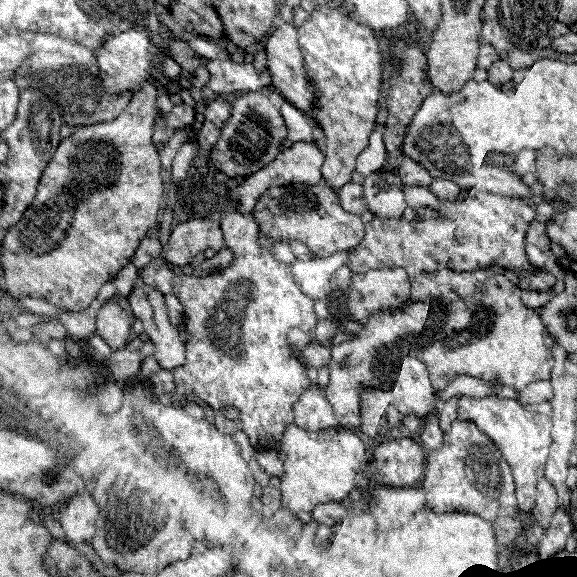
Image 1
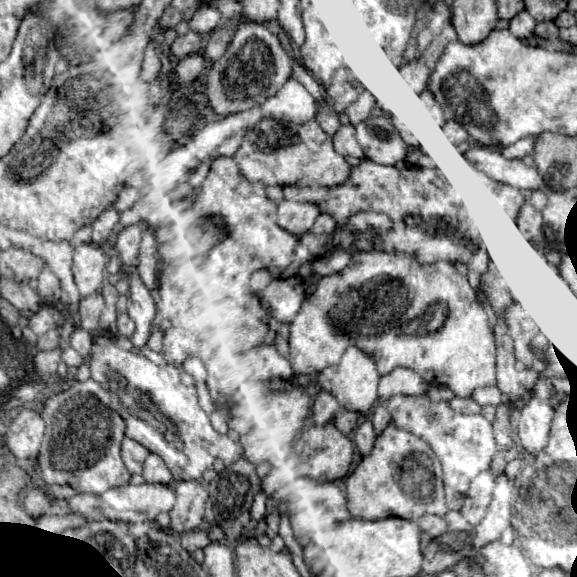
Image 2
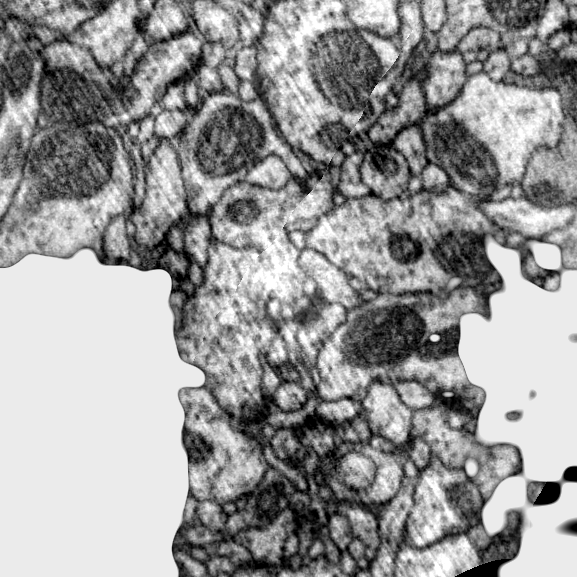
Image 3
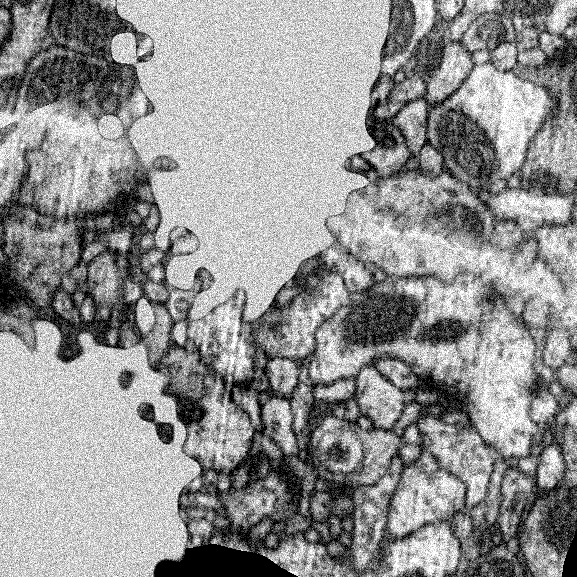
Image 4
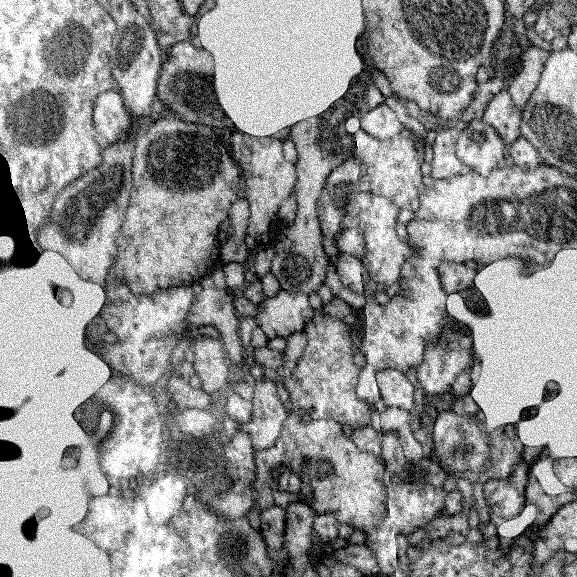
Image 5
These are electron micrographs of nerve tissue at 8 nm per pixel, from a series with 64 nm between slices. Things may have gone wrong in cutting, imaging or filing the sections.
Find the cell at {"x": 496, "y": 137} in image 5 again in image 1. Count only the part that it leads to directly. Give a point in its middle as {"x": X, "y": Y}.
{"x": 384, "y": 193}

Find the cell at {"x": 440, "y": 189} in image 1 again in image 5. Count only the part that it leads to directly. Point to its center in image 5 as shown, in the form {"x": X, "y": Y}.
{"x": 527, "y": 156}

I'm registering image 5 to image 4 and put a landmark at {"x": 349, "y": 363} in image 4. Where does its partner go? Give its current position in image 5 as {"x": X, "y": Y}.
{"x": 459, "y": 360}

